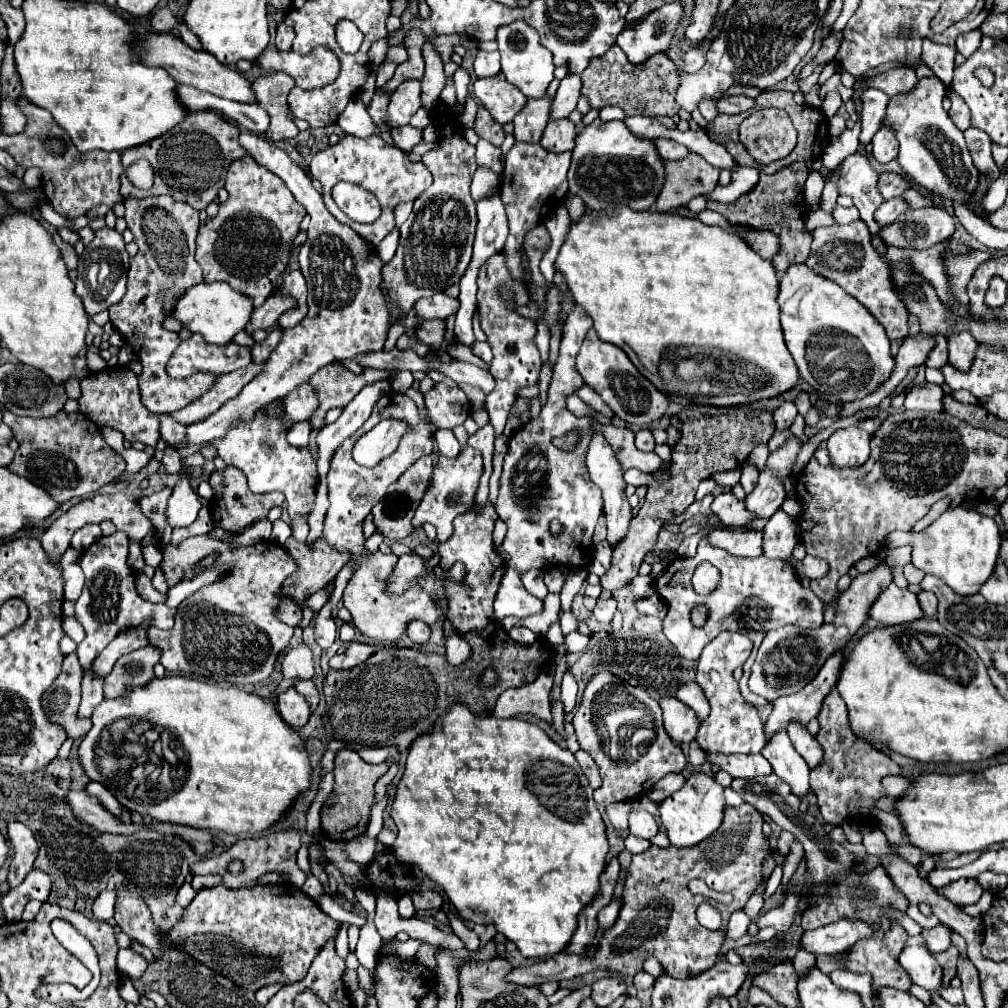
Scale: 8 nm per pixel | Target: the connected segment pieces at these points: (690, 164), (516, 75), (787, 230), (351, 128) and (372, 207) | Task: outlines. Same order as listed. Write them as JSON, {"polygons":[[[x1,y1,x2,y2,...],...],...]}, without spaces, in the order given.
{"polygons":[[[689,154,679,162,665,162,665,186,657,198,655,208,659,212,669,212,685,206,691,198,703,196,717,186,719,168,699,158,699,154]],[[513,22,507,26,501,26,497,32,497,44,501,52,501,72,505,78,517,86,527,98,541,98,545,96,545,90,549,82,553,80,553,56,547,48,539,44,539,34,535,28,531,28,525,22]],[[795,162,777,174,771,174,771,176,761,174,757,186,749,194,741,196,731,204,721,204,713,200,707,202,709,210,719,212,733,226,739,226,745,230,769,230,779,236,779,252,777,256,773,256,773,264,779,276,783,276,791,264,803,264,811,246,811,232,807,232,805,220,803,220,807,212,807,204,803,200,803,192,799,190,799,186,805,184,807,174,809,174,807,164]],[[353,98,347,104,345,110,337,118,337,124,341,126,341,130,345,134,353,134,353,136,359,136,359,138,369,138,369,136,379,135,389,145,394,146,390,132,383,133,379,131,379,128,375,126,375,122,369,118,367,108,363,106,363,102,359,98]],[[339,182,333,188,333,200,355,222,375,222,381,214,379,202,373,194,349,182]]]}

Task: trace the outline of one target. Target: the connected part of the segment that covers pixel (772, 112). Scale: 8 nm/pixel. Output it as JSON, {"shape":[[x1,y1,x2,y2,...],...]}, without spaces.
{"shape":[[765,108,749,114,739,126,739,140,759,164,789,156,795,148,797,132,785,110]]}

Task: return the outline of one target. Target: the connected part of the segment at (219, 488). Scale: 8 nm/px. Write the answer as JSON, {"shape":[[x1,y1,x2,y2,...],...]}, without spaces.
{"shape":[[227,466,225,472,213,472,211,478,209,478,209,484,213,486,213,490,217,494,215,500,213,500,213,504,217,508,211,508,215,526,219,526,223,530,229,530,229,532,239,532,239,530,251,526,253,522,267,518,267,514,273,506,279,506,279,504,285,502,283,494,279,494,279,492,253,494,247,486,247,476,241,470,237,470,235,466]]}

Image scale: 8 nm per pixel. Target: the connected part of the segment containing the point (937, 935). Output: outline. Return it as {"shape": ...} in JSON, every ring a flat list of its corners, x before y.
{"shape":[[939,924,939,926,931,928,931,930,923,930,923,938,925,938,927,948,933,954,945,952,951,946,951,930,947,926,943,926,943,924]]}

